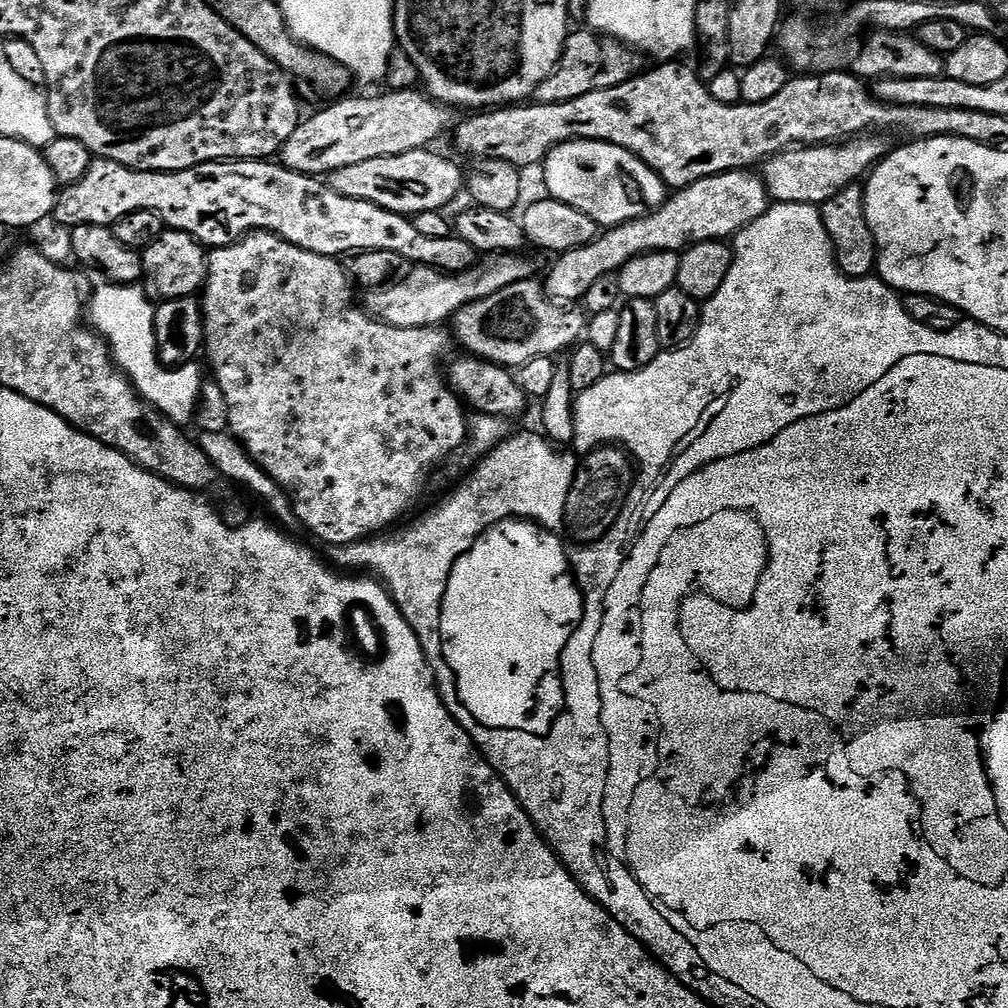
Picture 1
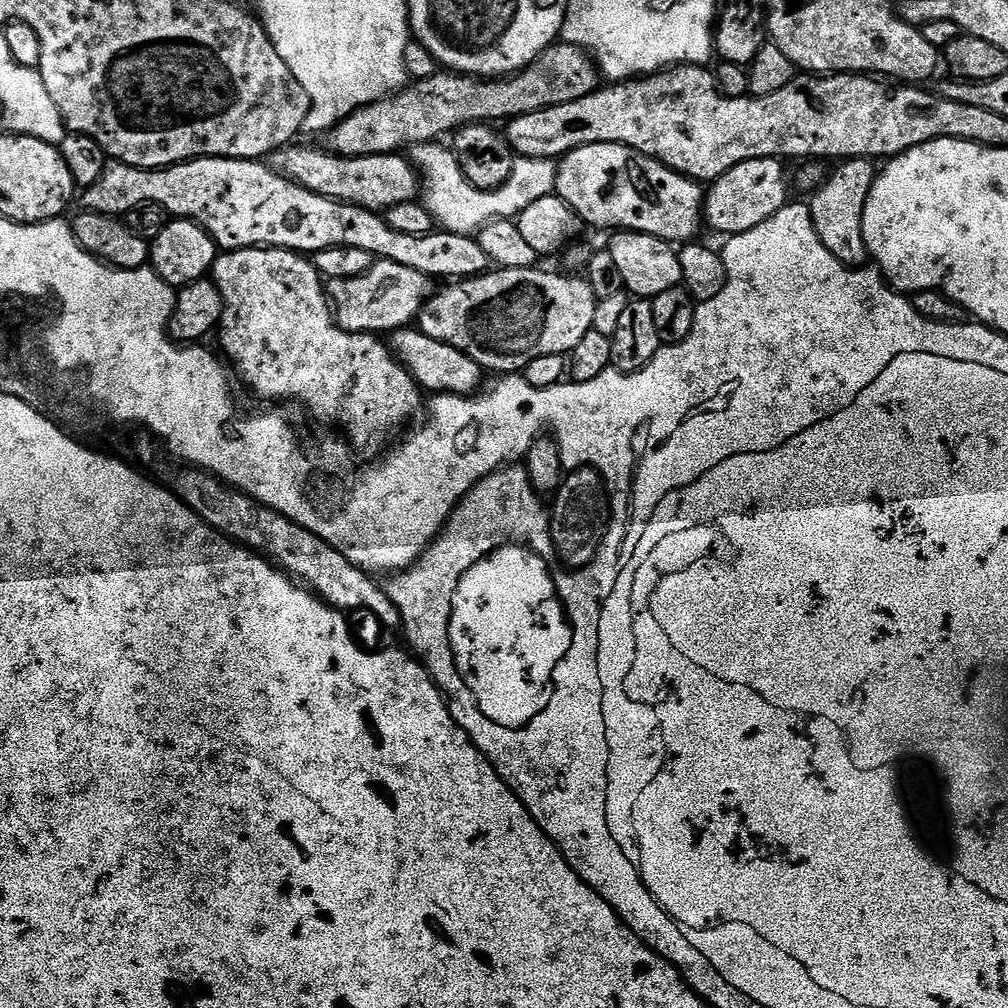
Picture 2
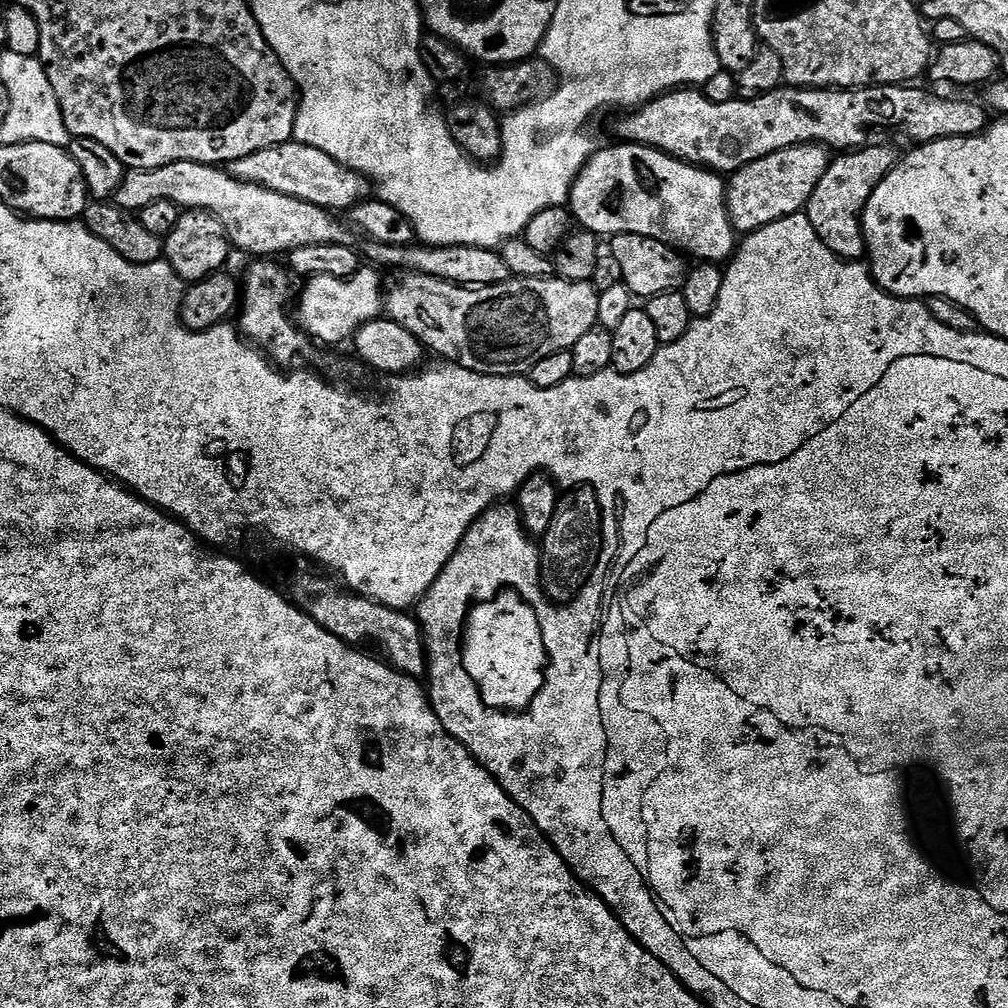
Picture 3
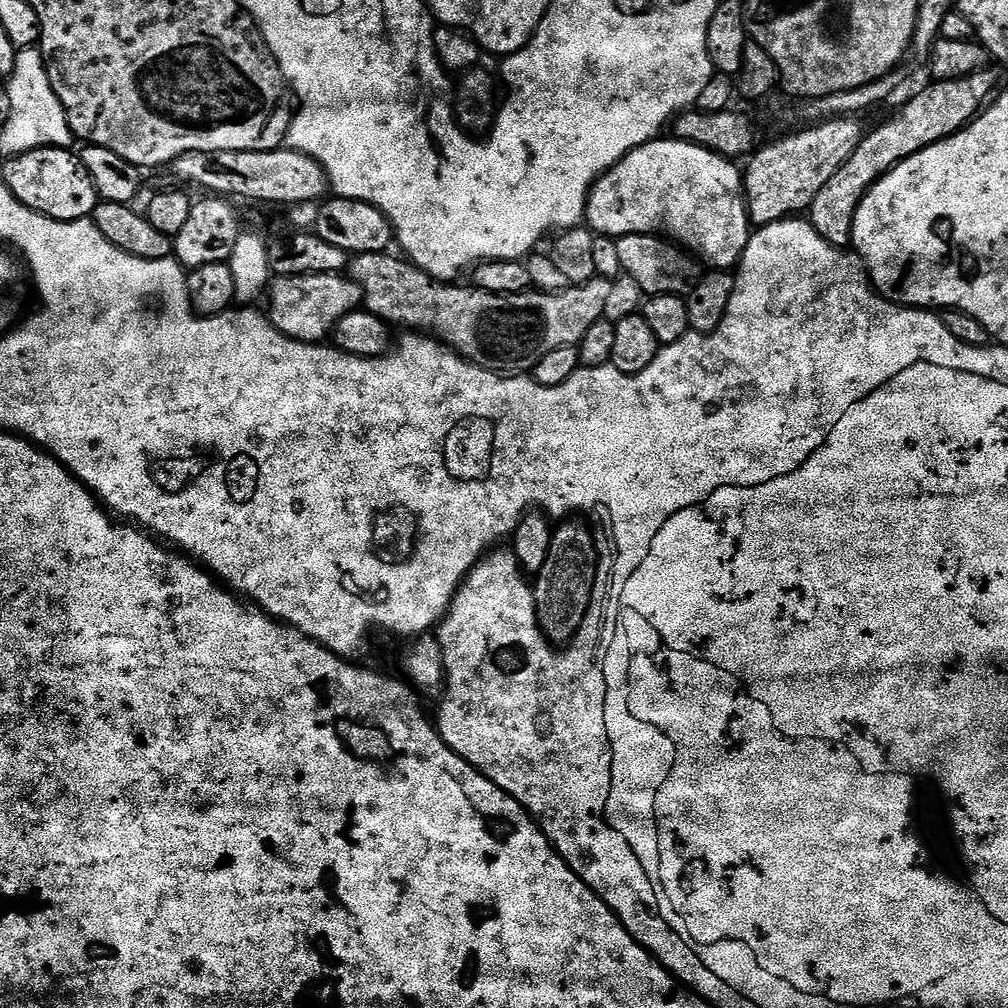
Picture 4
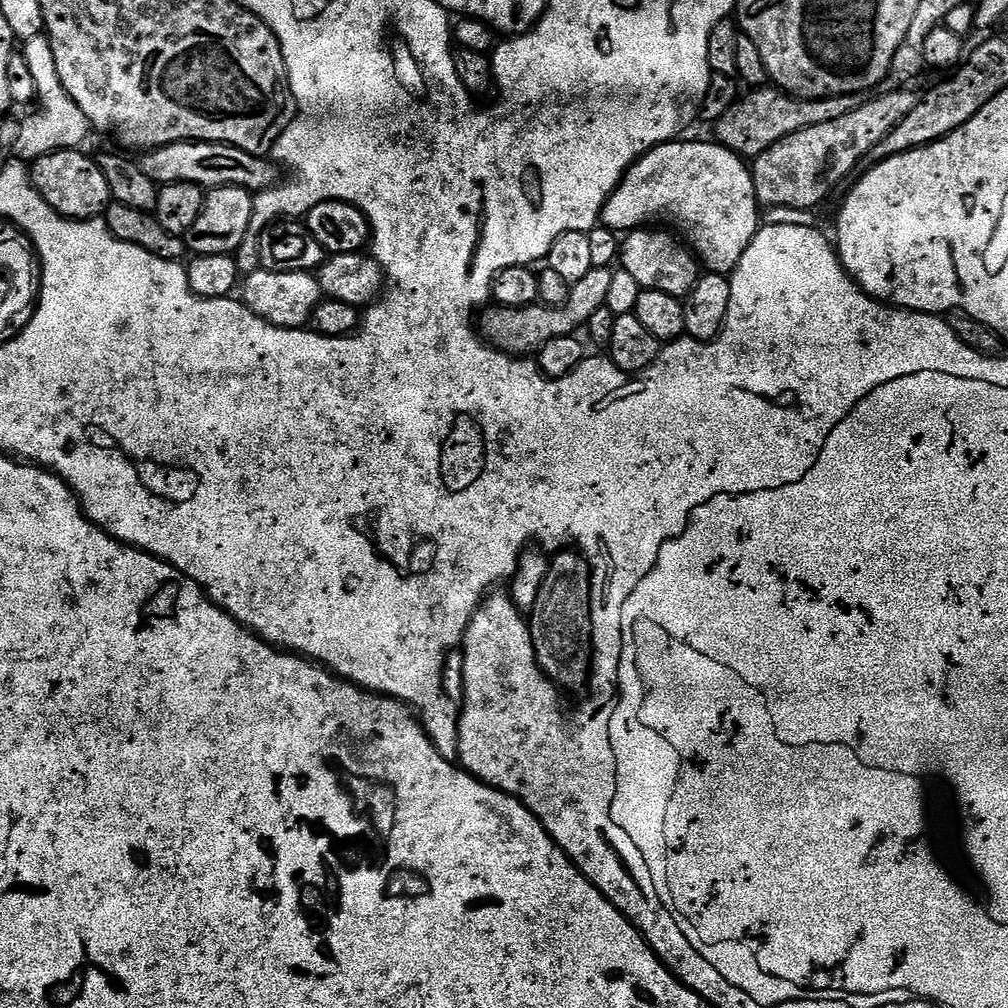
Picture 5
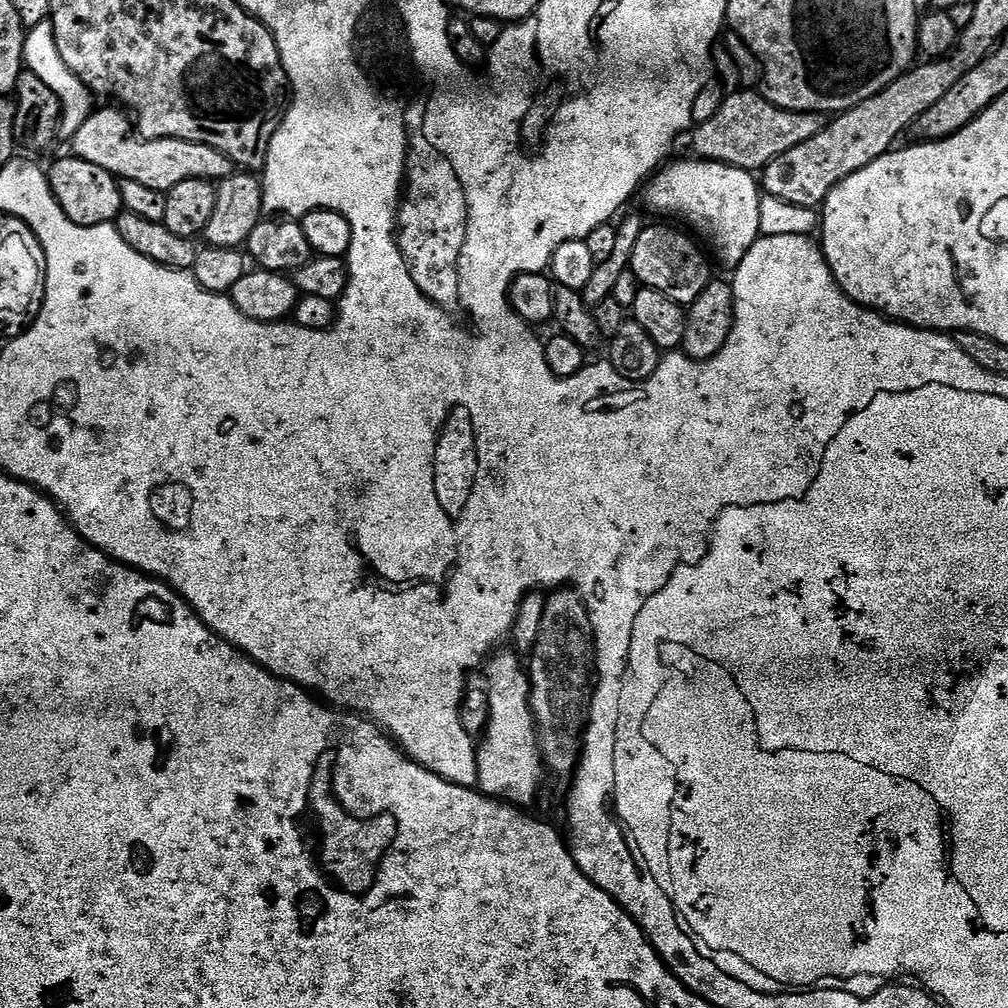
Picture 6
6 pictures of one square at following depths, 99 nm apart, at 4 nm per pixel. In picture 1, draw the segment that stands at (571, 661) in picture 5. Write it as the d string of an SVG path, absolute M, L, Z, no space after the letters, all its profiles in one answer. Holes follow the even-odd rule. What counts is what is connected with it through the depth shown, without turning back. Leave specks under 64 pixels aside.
M601 446L593 448L591 452L583 457L580 468L575 469L572 478L572 488L568 491L568 497L564 503L563 527L568 527L568 532L576 542L599 541L614 526L614 522L620 516L620 510L629 492L632 491L634 483L634 464L629 453L620 446Z

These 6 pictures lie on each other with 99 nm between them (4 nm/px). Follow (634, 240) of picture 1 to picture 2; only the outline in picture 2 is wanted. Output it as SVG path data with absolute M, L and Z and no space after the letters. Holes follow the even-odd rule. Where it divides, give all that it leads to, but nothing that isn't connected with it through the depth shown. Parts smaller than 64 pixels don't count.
M758 158L750 162L742 162L726 174L711 181L704 192L702 216L716 232L724 232L725 237L737 236L746 230L754 230L762 222L766 222L778 210L782 210L789 203L788 184L790 188L790 176L784 173L784 168L779 159Z

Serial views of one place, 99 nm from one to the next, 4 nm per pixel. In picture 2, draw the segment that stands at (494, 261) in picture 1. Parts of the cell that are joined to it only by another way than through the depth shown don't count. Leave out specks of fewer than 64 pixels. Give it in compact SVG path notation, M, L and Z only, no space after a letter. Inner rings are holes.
M377 259L372 269L358 278L345 280L328 280L326 291L336 318L336 323L348 332L371 332L373 334L391 334L397 328L409 327L419 317L422 306L434 294L433 277L422 274L418 270L410 270L410 266L402 266L393 260Z

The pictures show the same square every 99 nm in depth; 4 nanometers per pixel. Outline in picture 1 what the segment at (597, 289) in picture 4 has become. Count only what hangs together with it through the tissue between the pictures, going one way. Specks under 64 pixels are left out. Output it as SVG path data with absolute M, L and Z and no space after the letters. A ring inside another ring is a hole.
M529 278L458 310L454 317L456 336L465 353L518 370L530 358L555 357L563 348L571 349L585 335L585 313L572 308L553 300L539 279Z

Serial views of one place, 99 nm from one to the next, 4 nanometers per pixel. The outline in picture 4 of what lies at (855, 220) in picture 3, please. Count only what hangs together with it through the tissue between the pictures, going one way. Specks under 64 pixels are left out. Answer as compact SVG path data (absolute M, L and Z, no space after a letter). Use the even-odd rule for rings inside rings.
M992 70L975 72L957 80L937 80L929 83L929 88L922 89L913 100L906 101L904 109L893 120L878 125L873 132L872 129L865 131L858 150L854 150L850 158L842 162L842 170L838 170L838 174L834 174L834 178L830 178L830 182L818 190L818 198L814 198L810 209L812 228L818 230L818 234L835 248L847 249L852 244L858 206L866 193L900 161L953 136L961 128L967 128L989 103L995 84L996 76Z

